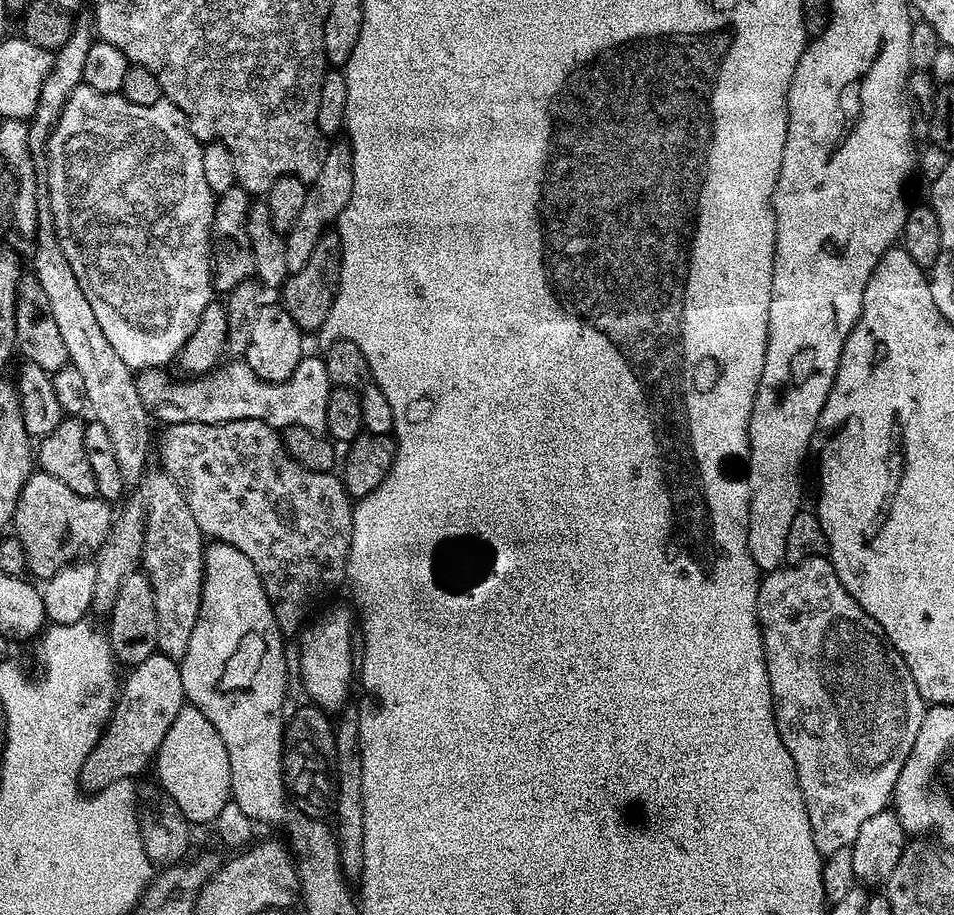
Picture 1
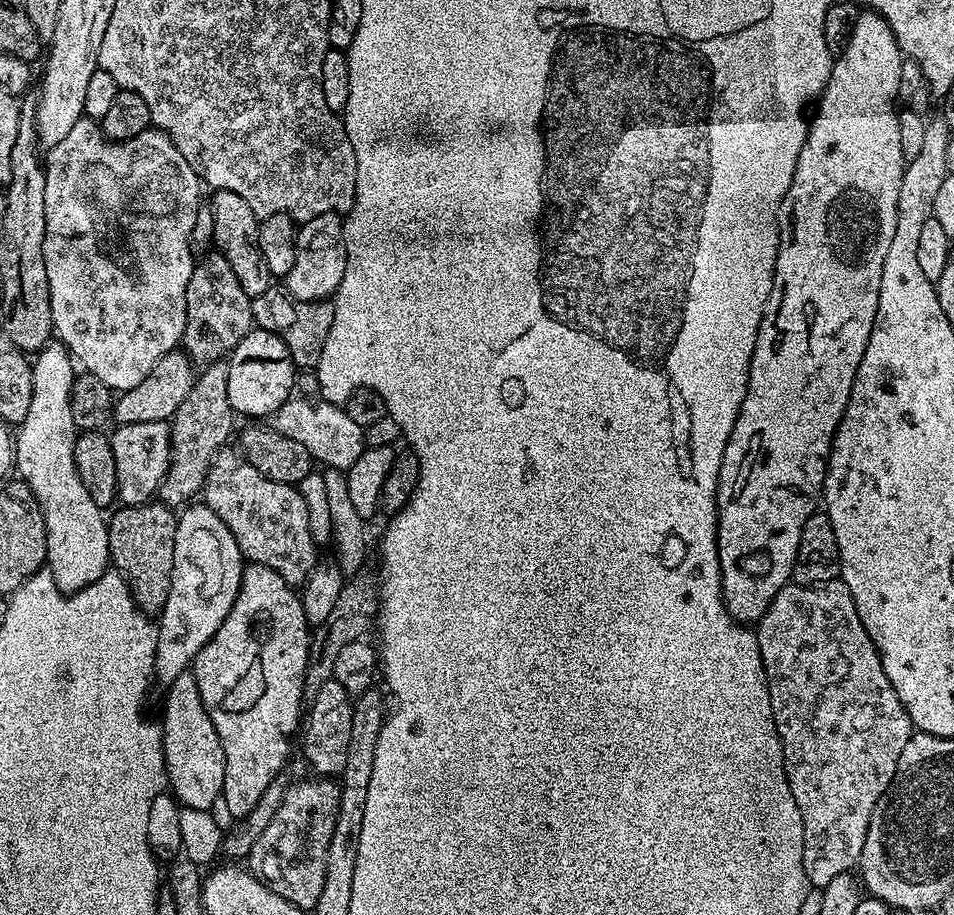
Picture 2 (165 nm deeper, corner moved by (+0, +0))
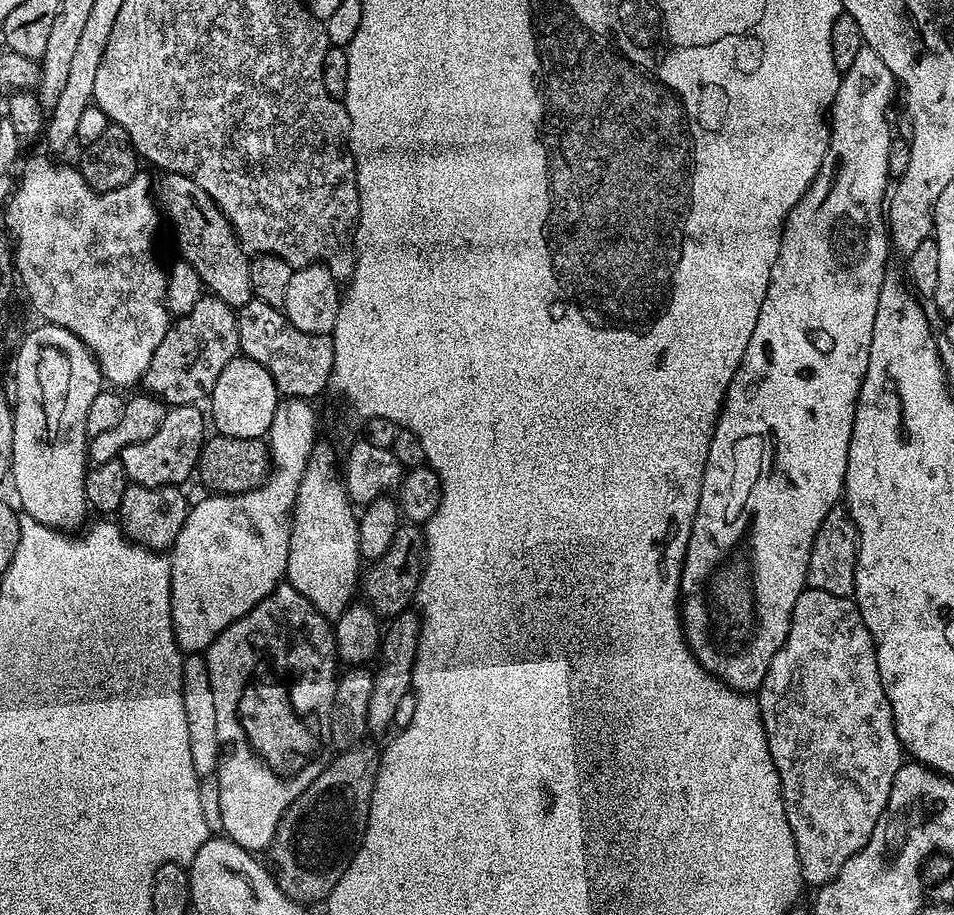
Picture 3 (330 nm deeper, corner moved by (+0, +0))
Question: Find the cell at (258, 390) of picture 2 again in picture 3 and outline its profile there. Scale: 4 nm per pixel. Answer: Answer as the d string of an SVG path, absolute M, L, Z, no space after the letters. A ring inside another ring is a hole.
M240 354L229 362L226 370L218 374L218 382L214 382L214 390L210 397L210 420L216 423L215 431L230 438L267 437L276 417L276 407L282 402L282 397L276 390L276 383L270 373L258 361L250 360Z

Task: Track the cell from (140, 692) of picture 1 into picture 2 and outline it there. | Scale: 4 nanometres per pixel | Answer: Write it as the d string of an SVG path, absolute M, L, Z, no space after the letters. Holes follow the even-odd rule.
M193 503L177 515L174 530L174 574L170 578L170 598L166 598L166 606L158 613L156 624L158 646L154 658L154 670L155 679L159 683L161 680L161 685L169 685L180 674L189 671L202 646L206 646L206 642L210 642L210 638L218 634L218 626L222 626L226 614L230 614L230 606L234 606L234 598L238 598L245 563L234 534L230 534L226 522L222 522L222 518L218 518L218 514L214 514L214 510L210 510L207 504Z

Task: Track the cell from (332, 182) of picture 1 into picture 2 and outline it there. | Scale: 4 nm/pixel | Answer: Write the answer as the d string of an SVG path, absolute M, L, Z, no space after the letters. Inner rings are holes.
M335 212L320 214L318 218L303 221L296 230L294 267L286 277L286 287L295 300L327 300L335 297L338 286L346 274L346 242L344 241L344 221Z

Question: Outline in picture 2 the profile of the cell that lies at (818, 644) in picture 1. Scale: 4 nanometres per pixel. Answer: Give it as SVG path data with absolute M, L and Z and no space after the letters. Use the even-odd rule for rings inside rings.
M837 578L820 584L817 588L801 588L789 582L770 602L766 614L755 625L754 638L760 647L760 666L762 678L768 683L770 701L770 719L776 727L778 743L784 751L784 778L790 786L792 800L798 802L798 814L802 814L802 866L806 870L806 878L813 889L823 890L834 878L849 875L859 865L862 846L866 846L866 830L870 830L870 818L874 814L874 806L878 806L878 798L888 792L894 774L898 770L898 758L906 742L913 734L912 720L906 714L894 686L890 686L890 678L886 678L886 670L882 670L882 662L870 634L866 634L866 626L862 626L862 618L858 618L858 610L854 606L854 598L850 598L850 590L843 580Z

